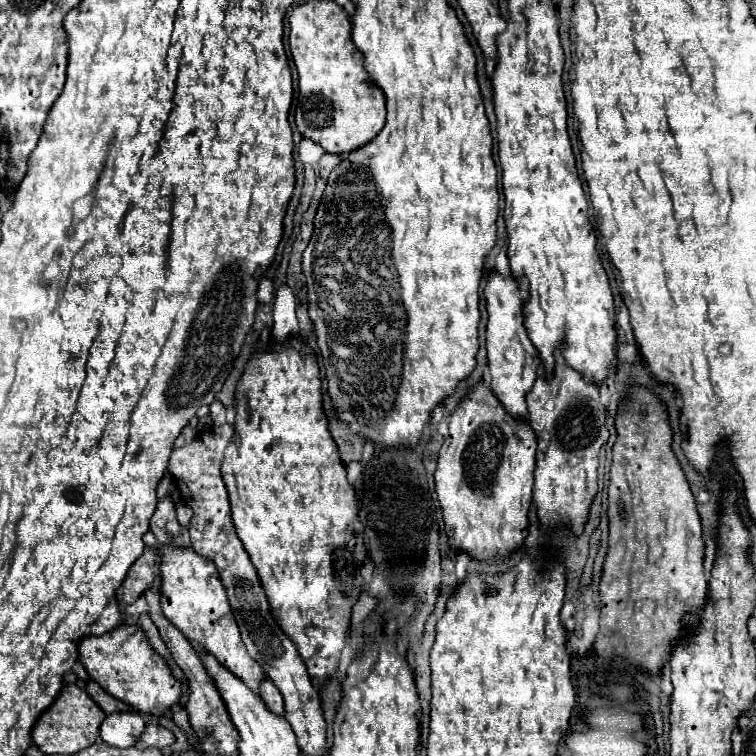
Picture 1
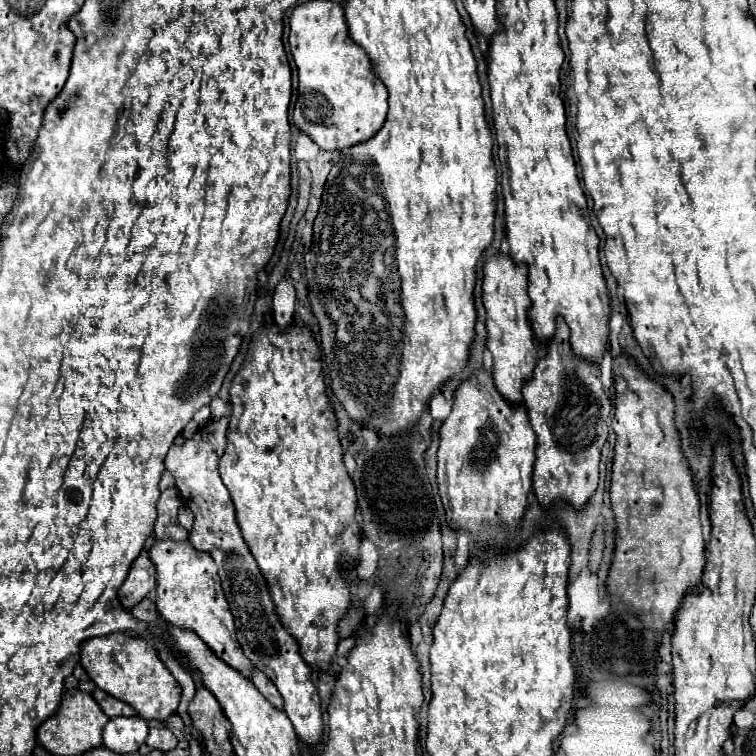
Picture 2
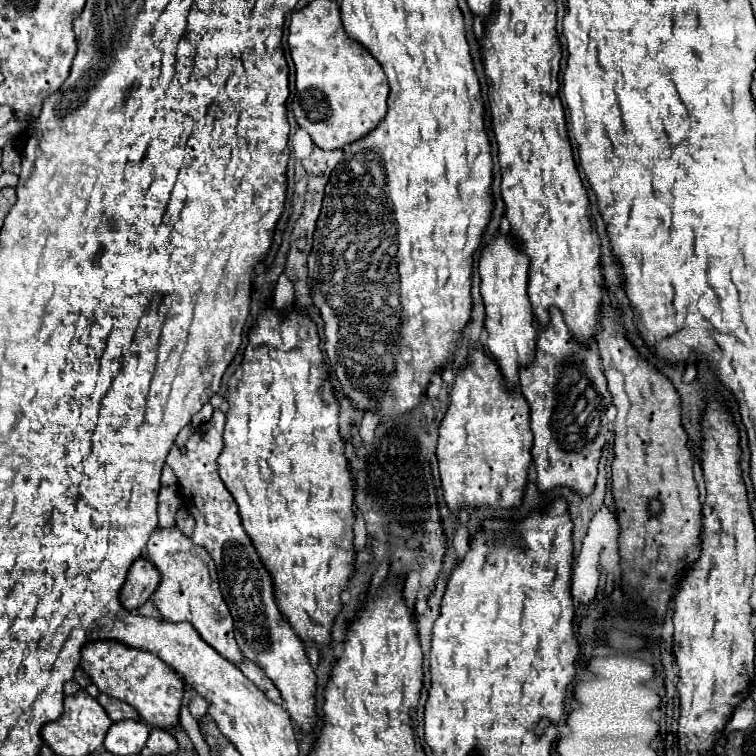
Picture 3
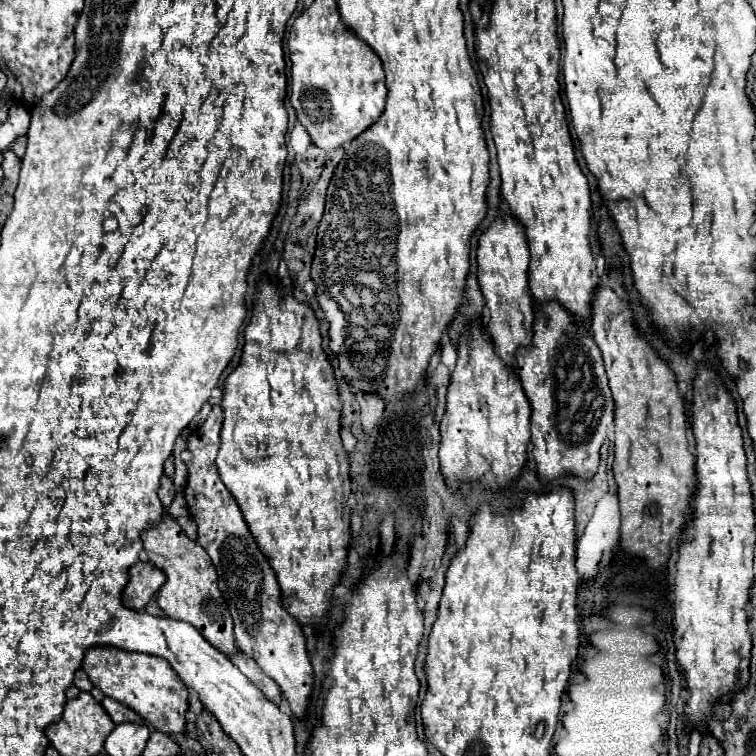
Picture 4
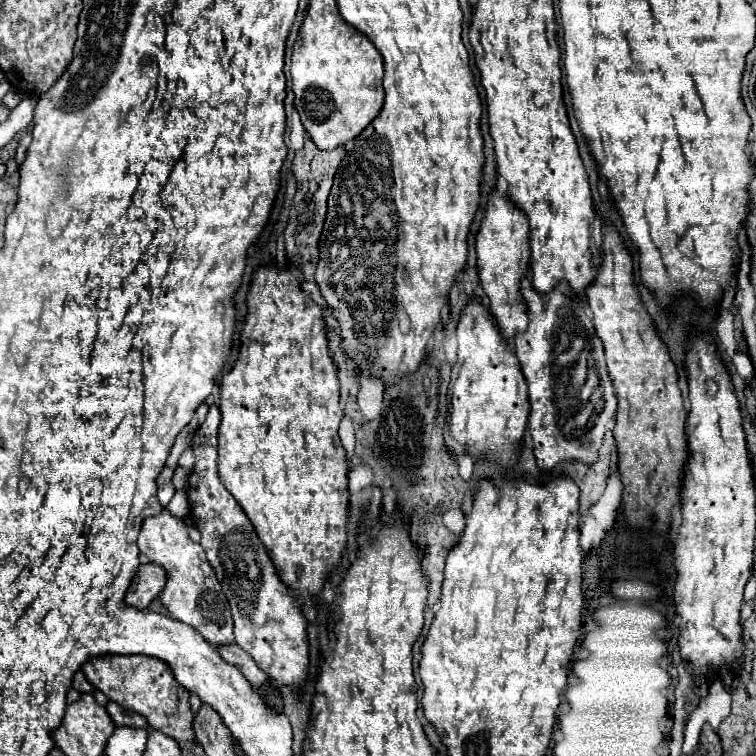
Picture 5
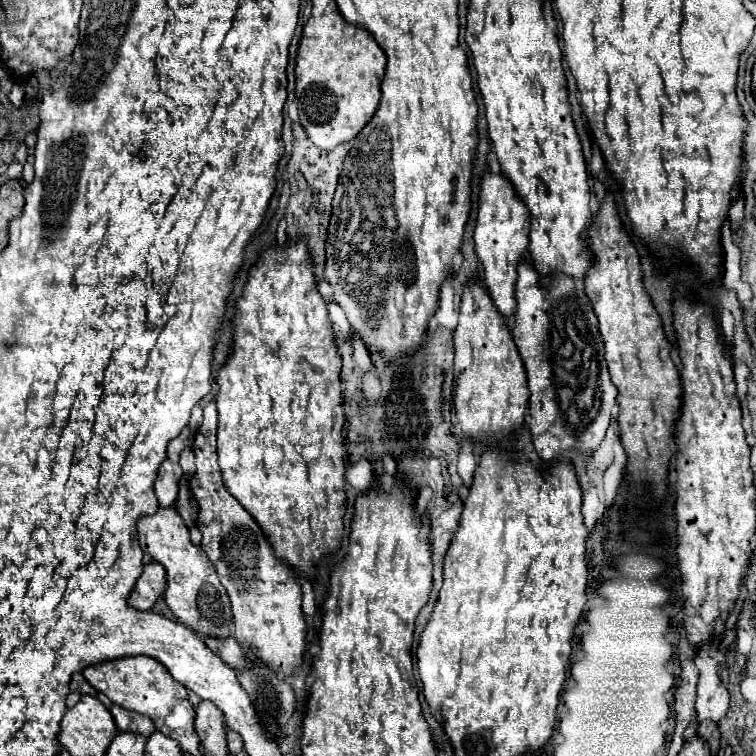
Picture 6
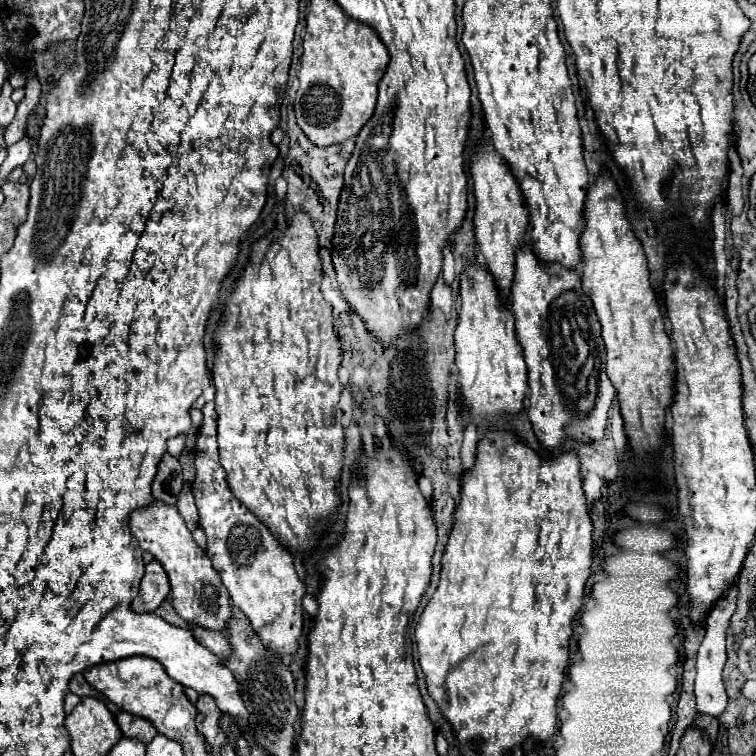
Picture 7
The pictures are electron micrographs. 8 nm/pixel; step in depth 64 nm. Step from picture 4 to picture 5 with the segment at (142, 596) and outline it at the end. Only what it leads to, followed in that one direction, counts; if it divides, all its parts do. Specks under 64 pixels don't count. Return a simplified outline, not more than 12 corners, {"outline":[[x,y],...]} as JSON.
{"outline":[[140,564],[124,602],[146,610],[166,584],[164,568]]}

